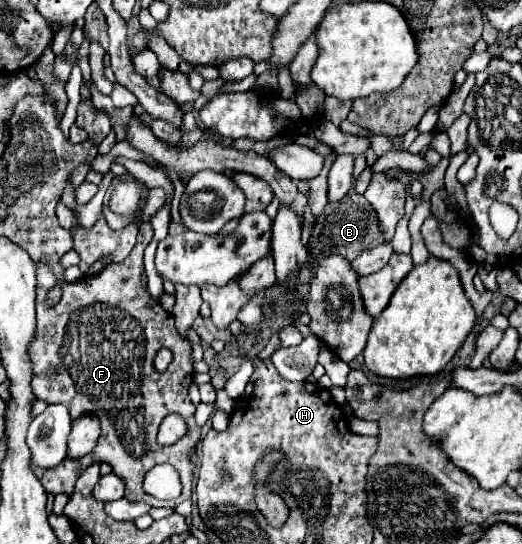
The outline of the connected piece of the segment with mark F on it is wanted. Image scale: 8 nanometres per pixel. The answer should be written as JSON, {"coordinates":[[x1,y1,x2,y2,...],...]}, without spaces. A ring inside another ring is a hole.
{"coordinates":[[144,221,144,223,140,225,140,229,138,229,138,243,136,243,136,247,132,249,132,253,130,253,122,263,112,263,112,265,108,265,106,269,102,269,100,273,96,273,96,275,86,275,86,277,78,279,76,283,66,283,66,285,62,285,62,299,60,299,56,305,52,305,52,307,46,303,46,297,48,297,48,289,52,289,52,285,56,285,56,277,52,277,52,273,48,273,48,265,38,265,38,305,36,305,36,311,38,311,38,325,36,325,36,341,32,341,32,349,30,349,32,361,38,361,38,363,34,363,34,373,36,373,36,377,32,379,32,389,34,389,36,397,38,397,38,399,44,399,46,403,62,403,62,405,66,405,66,407,70,409,72,417,96,415,96,417,100,419,100,439,98,439,98,447,94,447,92,453,88,453,88,455,82,457,82,459,66,459,66,461,62,461,60,465,56,465,54,469,46,469,46,471,44,471,44,475,42,475,40,481,42,481,42,485,44,485,44,489,46,489,48,493,52,493,52,495,58,495,58,493,72,495,74,483,76,483,76,479,80,477,80,471,82,471,84,467,88,467,88,463,96,463,96,461,102,463,102,461,106,461,106,463,112,465,114,475,118,475,120,479,124,479,124,483,126,483,126,499,130,499,130,501,144,501,144,503,148,503,150,507,174,507,178,501,190,499,192,473,194,473,194,465,190,463,190,455,192,455,192,451,196,449,196,445,198,445,198,441,200,441,200,431,202,431,202,429,196,425,196,421,194,421,194,411,196,411,196,407,194,407,194,403,192,403,190,397,188,397,188,385,192,383,192,377,194,377,192,359,190,359,192,345,190,345,190,341,184,341,180,335,176,335,176,327,174,327,172,315,160,307,158,299,152,299,152,295,148,293,148,289,142,287,142,273,144,273,144,261,142,261,142,257,144,257,144,249,146,249,146,245,150,243,150,239,152,239,152,227,150,227,148,221],[160,347,168,347,168,349,174,351,174,361,170,363,168,371,164,371,164,373,156,373,156,369,152,369,152,357,156,355,156,351,158,351],[170,413,180,413,180,415,186,419,186,423,188,423,188,435,186,435,184,439,180,439,176,445,172,445,172,447,162,447,162,451,160,451,160,445,158,445,158,441,156,441,156,431,158,431,162,419,164,419,166,415,170,415],[156,463,170,463,170,465,174,465,174,467,178,469,180,481,182,481,182,495,180,495,178,501,158,501,156,497,146,495,146,493,142,491,144,473,148,473,148,471,152,469,152,465,156,465]]}

